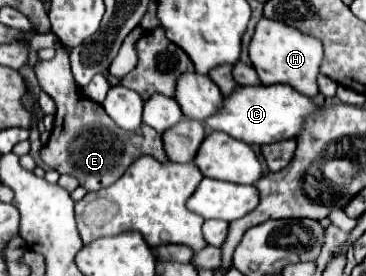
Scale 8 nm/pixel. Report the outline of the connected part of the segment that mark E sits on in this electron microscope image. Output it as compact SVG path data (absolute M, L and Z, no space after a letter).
M64 47L56 49L54 59L38 61L34 71L42 91L46 91L58 107L54 129L50 133L48 143L42 147L42 161L46 165L56 169L58 173L76 175L86 191L100 191L112 185L116 179L120 179L124 171L142 155L150 155L162 163L168 161L162 135L158 131L154 131L148 125L142 125L140 129L126 133L118 129L116 123L112 123L112 119L108 117L108 113L100 103L94 103L82 93L78 93L78 89L74 87L70 61Z

